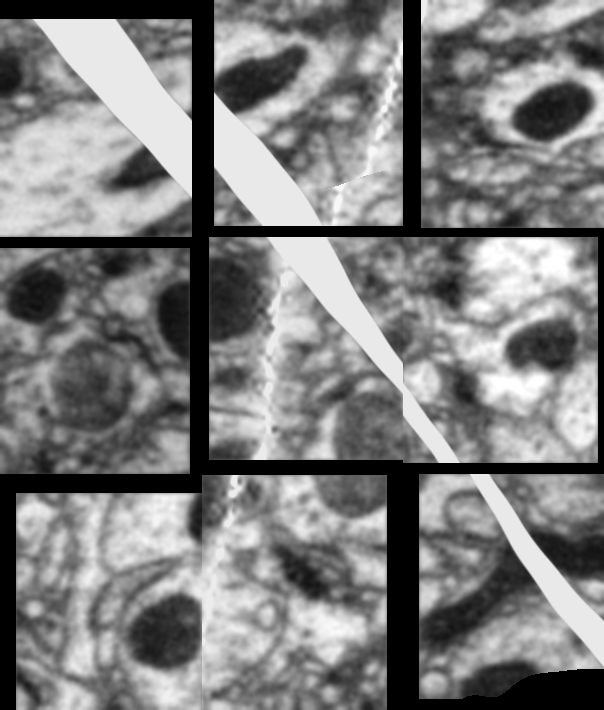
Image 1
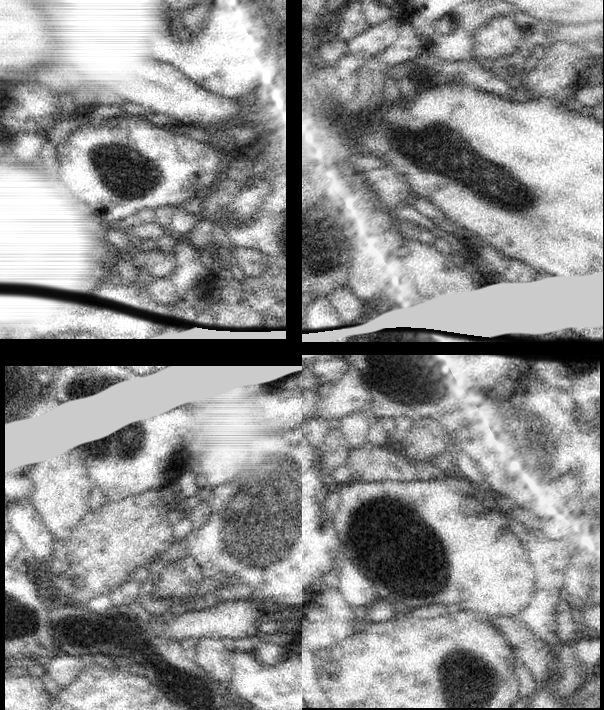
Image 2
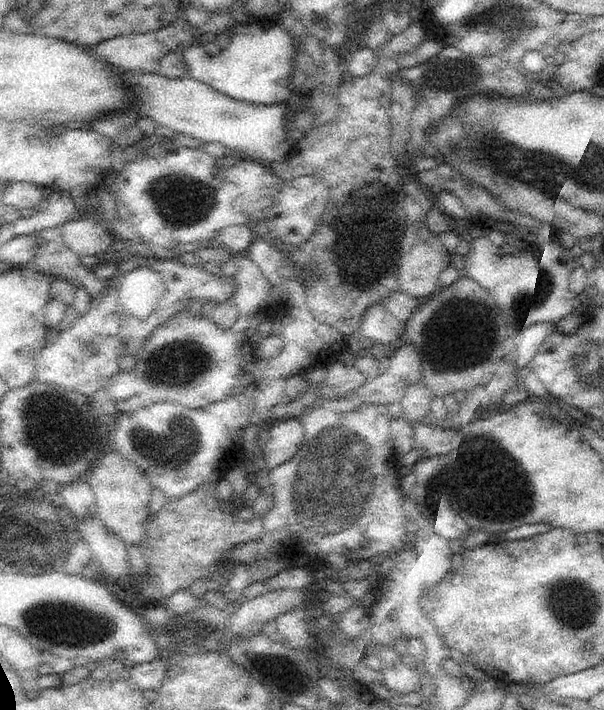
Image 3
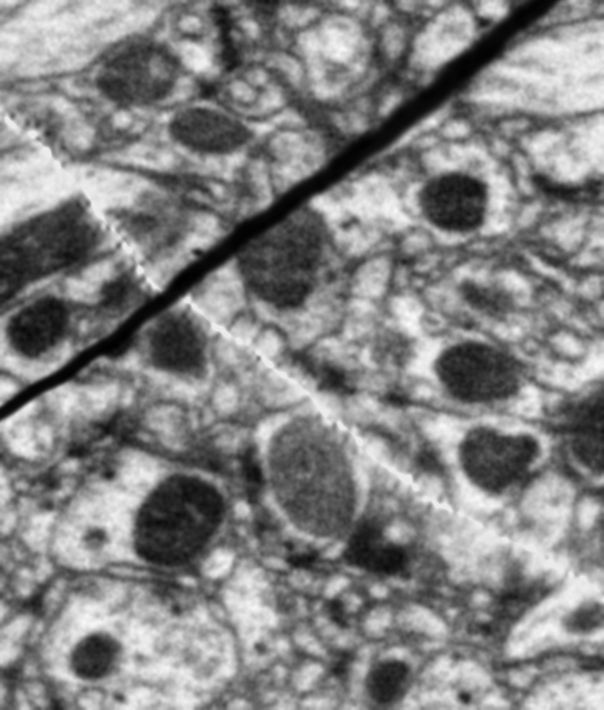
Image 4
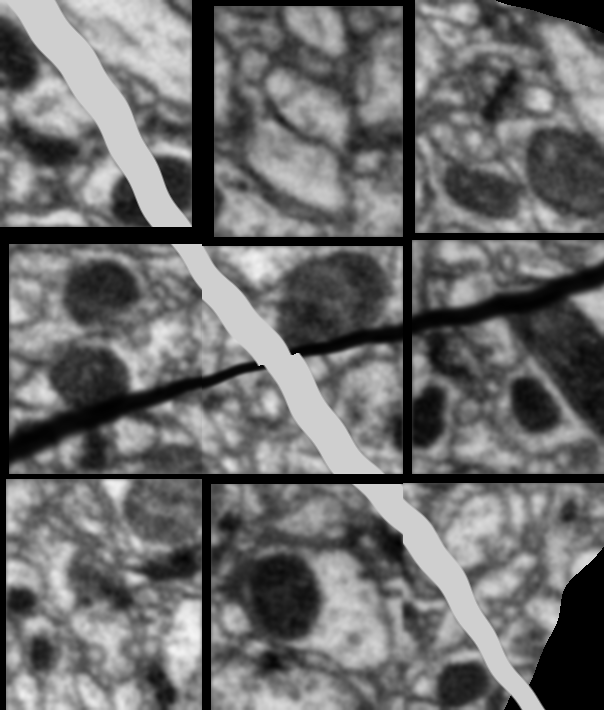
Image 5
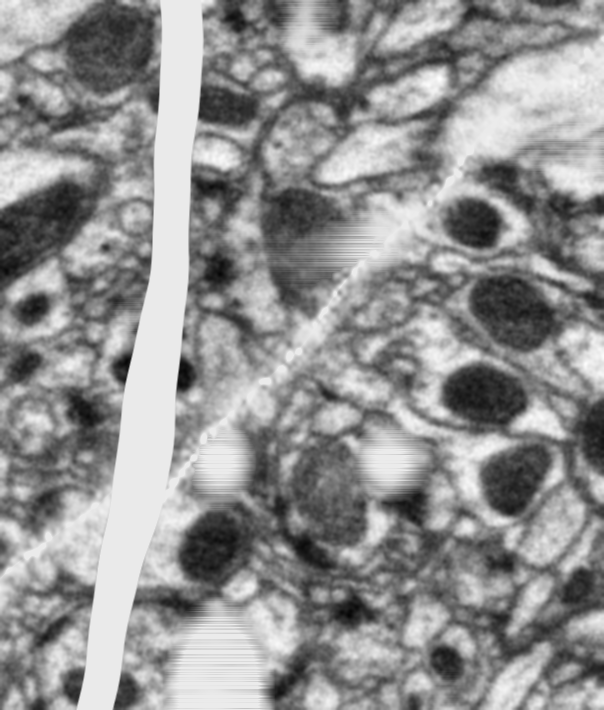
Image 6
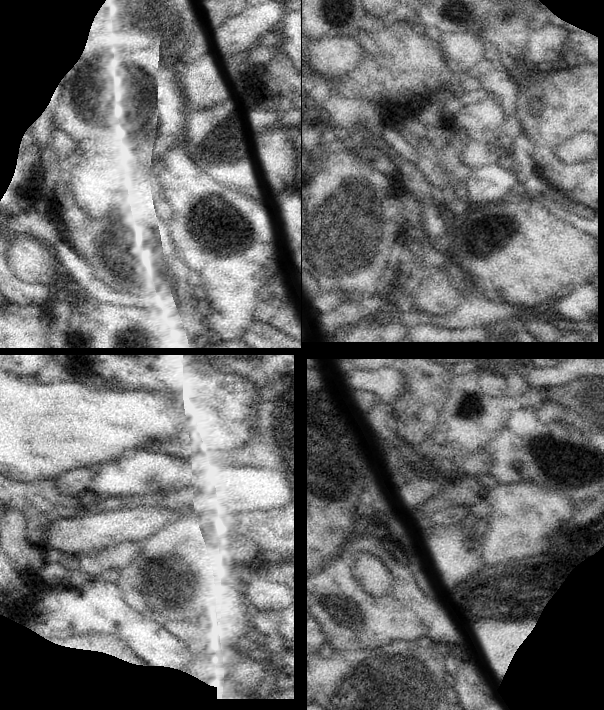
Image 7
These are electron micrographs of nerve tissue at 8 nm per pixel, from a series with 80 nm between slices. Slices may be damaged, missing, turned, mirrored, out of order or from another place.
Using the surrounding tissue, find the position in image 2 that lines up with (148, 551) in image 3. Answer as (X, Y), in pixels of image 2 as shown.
(77, 554)

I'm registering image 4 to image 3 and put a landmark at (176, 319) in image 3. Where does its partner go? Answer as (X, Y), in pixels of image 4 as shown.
(476, 321)

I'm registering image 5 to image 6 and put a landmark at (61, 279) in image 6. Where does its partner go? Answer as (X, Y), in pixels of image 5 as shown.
(514, 365)

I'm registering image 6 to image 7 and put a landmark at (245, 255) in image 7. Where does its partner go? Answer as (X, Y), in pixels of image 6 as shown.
(446, 381)

